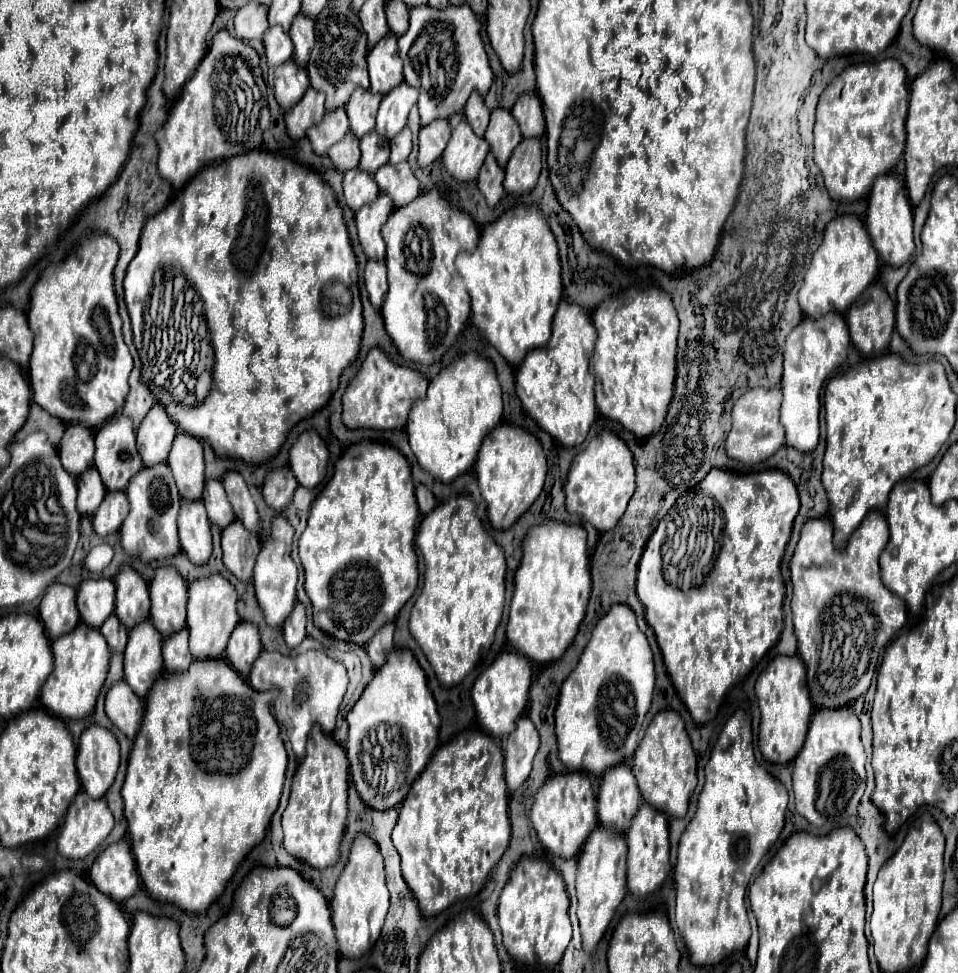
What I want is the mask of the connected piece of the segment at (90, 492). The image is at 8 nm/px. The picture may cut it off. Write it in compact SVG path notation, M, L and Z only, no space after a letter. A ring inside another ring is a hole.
M96 467L88 469L88 473L82 473L78 477L78 513L80 515L94 515L100 507L100 501L106 495L106 487L100 479L100 473L96 473Z

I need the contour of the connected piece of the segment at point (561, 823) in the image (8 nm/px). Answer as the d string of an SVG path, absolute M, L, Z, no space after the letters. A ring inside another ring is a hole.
M566 773L554 775L546 785L536 793L534 805L530 809L530 821L536 829L538 841L542 847L562 859L572 859L580 853L588 835L596 829L596 795L592 791L590 777L584 773Z

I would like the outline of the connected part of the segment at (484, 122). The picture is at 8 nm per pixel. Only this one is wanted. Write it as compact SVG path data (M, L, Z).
M472 93L472 97L468 99L468 105L464 109L468 123L472 125L476 135L484 135L484 129L488 127L488 119L490 119L490 109L484 105L484 99L478 93Z

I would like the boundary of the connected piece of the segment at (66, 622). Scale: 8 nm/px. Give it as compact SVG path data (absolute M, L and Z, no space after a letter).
M52 583L40 603L40 619L50 639L70 633L80 623L76 609L76 589L70 585Z

